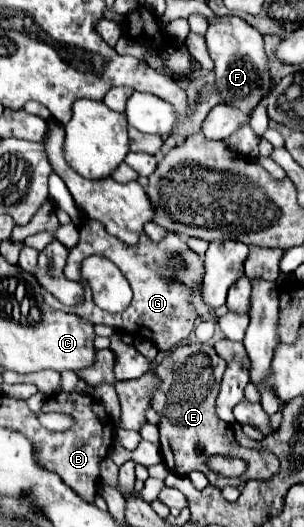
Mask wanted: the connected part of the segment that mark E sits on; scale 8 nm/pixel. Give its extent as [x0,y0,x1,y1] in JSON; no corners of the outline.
[151,343,277,489]

